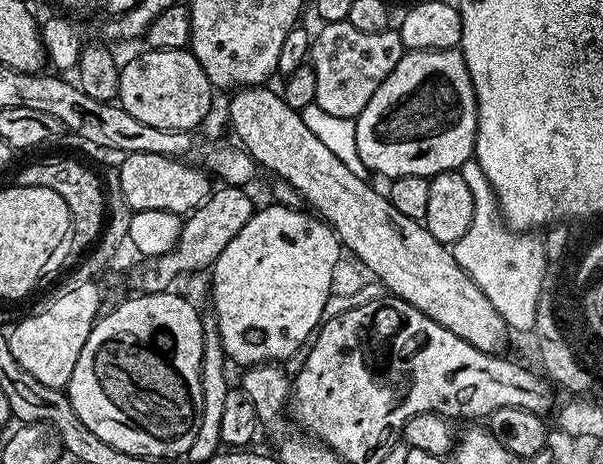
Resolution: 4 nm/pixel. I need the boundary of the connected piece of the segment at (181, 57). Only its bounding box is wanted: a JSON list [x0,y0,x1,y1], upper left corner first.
[117,49,215,129]

